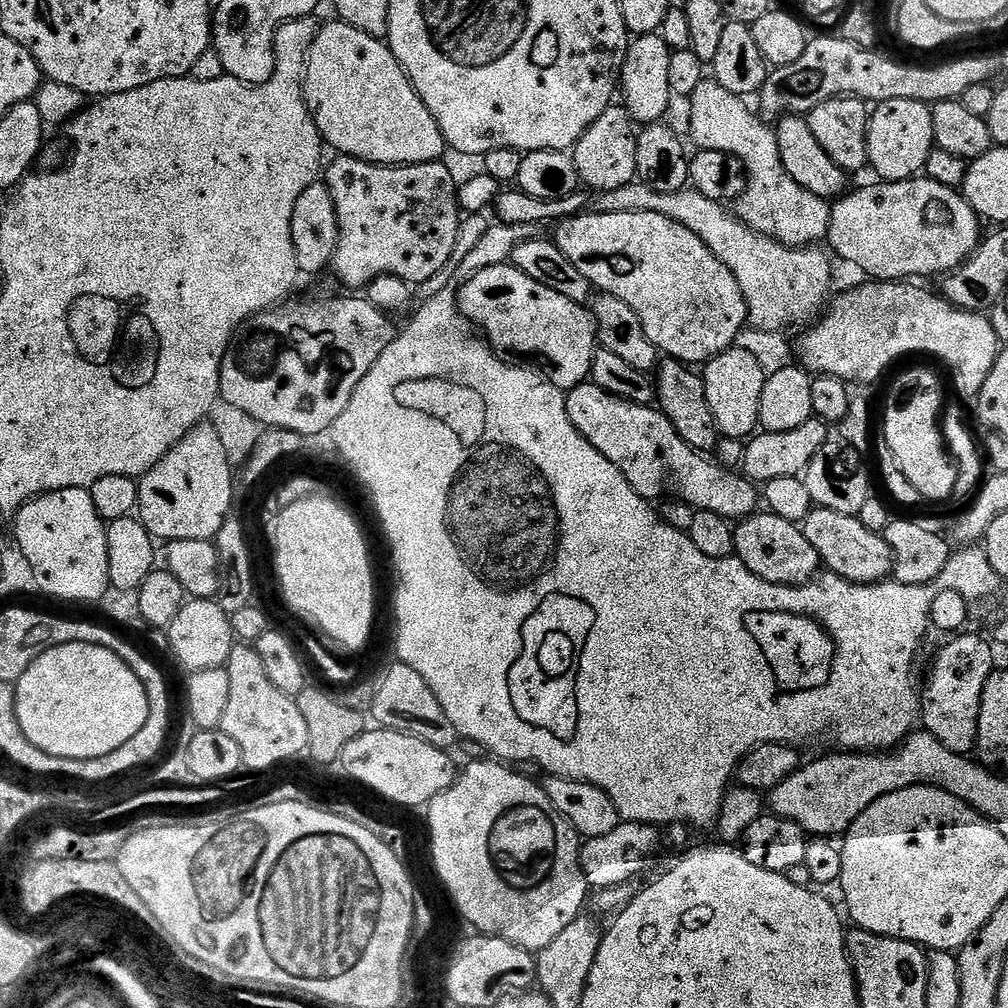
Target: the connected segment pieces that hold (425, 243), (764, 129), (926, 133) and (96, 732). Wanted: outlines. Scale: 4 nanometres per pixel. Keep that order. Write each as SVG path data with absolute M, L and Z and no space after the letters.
M337 155L335 159L336 161L329 168L327 165L326 171L322 176L323 183L328 185L330 198L334 202L334 214L338 214L338 242L336 243L334 258L330 265L331 271L336 271L337 278L346 287L360 288L360 290L367 289L370 281L379 276L397 276L398 278L402 278L410 286L415 286L426 282L427 279L434 278L434 274L437 274L438 270L442 269L442 266L445 266L446 262L450 260L458 234L462 230L462 224L460 224L462 209L458 195L458 180L452 177L451 170L444 165L444 162L434 160L425 164L371 164L353 156Z
M714 78L699 83L690 100L688 131L695 147L730 153L744 163L744 190L734 208L739 219L756 232L790 247L809 247L823 241L828 235L831 203L823 196L811 194L787 174L775 129L753 107L751 110L743 97L731 94Z
M894 98L871 109L866 130L866 150L868 151L868 164L877 172L881 181L910 180L919 177L924 172L926 158L930 158L936 143L934 138L934 118L931 107L910 98Z
M97 644L54 646L15 681L16 717L38 750L63 760L102 758L130 742L148 717L146 690L118 654Z

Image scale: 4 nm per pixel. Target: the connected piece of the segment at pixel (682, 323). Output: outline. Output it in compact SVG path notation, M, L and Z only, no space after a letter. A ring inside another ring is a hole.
M588 210L559 221L555 228L554 242L562 254L566 254L578 270L582 270L593 289L606 296L622 298L622 302L638 314L638 322L642 322L646 338L650 338L657 353L665 357L689 366L703 366L733 347L740 332L749 323L746 300L731 270L707 248L698 234L686 230L686 226L661 212L641 210L608 214Z

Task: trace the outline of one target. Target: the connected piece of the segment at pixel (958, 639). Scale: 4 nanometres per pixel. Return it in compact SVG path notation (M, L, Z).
M968 634L953 635L949 644L941 646L940 653L932 664L932 673L928 676L924 696L922 692L922 716L924 712L923 727L935 734L946 747L968 754L971 753L971 748L977 747L982 690L992 677L994 665L993 645L988 645L980 636L964 635Z

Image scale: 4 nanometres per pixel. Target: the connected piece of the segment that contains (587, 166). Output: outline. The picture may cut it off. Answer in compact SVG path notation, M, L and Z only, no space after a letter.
M609 106L606 111L582 134L571 153L576 164L576 172L589 189L596 188L597 193L626 188L637 179L636 174L636 138L638 132L634 121L623 106Z

